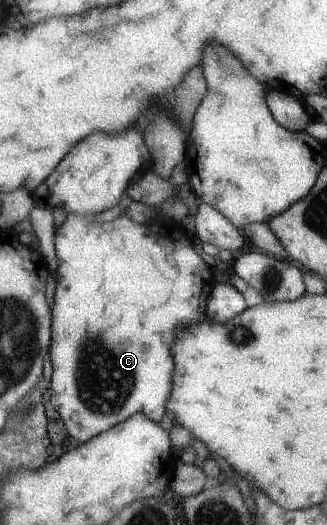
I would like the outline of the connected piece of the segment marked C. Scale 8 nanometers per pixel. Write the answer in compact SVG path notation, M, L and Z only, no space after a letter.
M65 214L65 220L56 231L53 230L53 246L57 254L57 282L53 296L53 322L51 322L51 346L49 346L49 358L52 364L50 382L51 396L49 402L54 410L59 414L67 435L75 438L80 443L84 443L96 434L106 431L117 423L127 420L131 415L139 413L151 421L159 423L164 415L164 402L167 398L172 383L173 363L170 355L170 342L176 337L179 329L184 329L189 325L196 325L206 318L205 303L206 292L203 290L205 284L210 284L209 274L211 270L193 249L193 238L181 232L181 228L173 228L171 234L160 233L147 224L139 224L131 219L120 216L111 221L94 222L95 214Z

